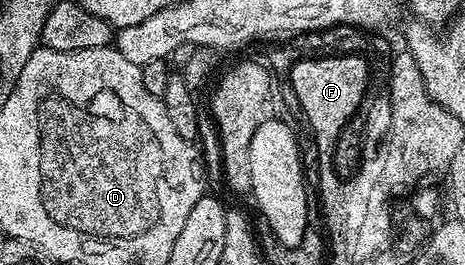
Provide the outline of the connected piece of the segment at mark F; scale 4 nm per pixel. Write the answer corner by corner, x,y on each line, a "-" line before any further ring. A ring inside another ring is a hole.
340,55
338,57
320,57
318,59
299,58
290,69
290,82
296,91
301,105
303,118
306,117
314,135
318,158
317,169
328,165
330,173
338,171
336,166
336,145
340,135
345,132
348,121
359,107
366,87
370,84
370,74
363,56
-
336,119
336,125
330,121

